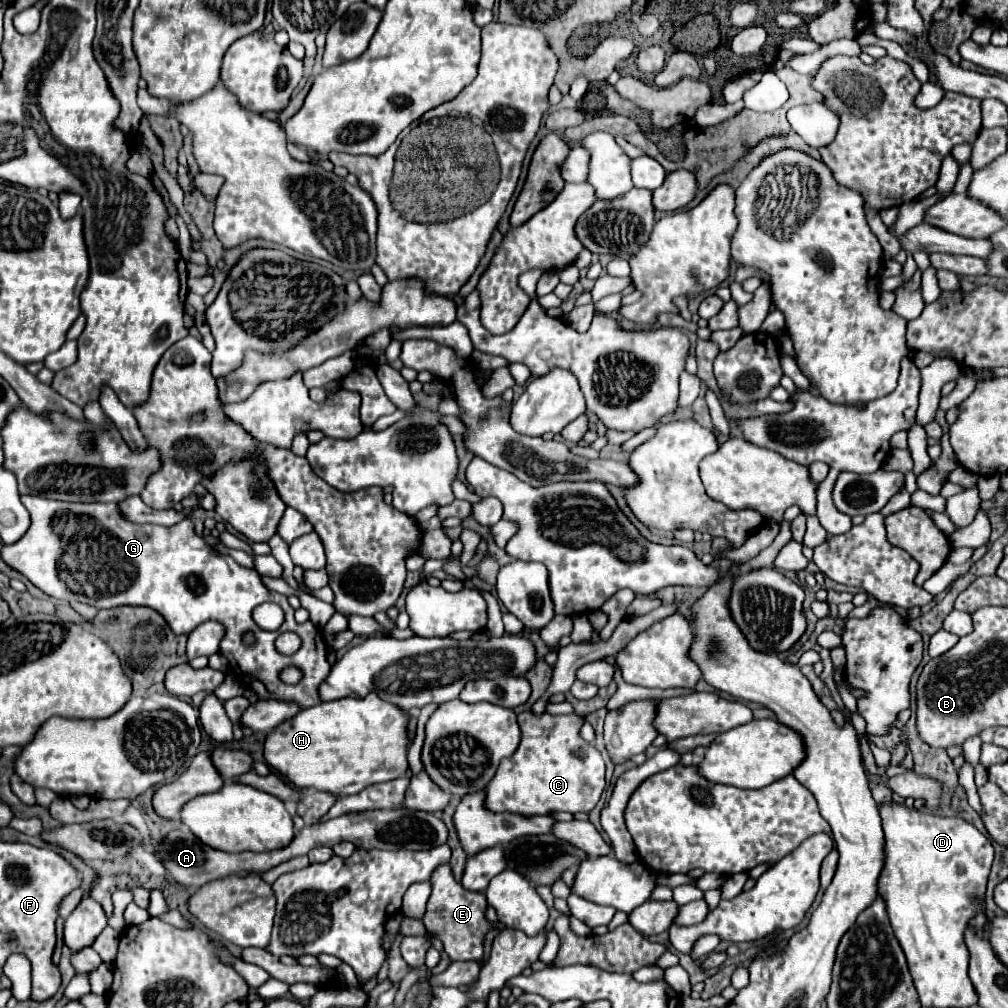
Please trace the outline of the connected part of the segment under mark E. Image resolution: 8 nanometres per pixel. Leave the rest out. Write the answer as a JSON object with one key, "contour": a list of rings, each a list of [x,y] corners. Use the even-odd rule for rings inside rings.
{"contour":[[[443,863],[433,871],[431,887],[433,891],[427,903],[427,913],[423,917],[425,927],[441,935],[443,949],[451,961],[481,961],[483,937],[491,929],[491,923],[485,919],[485,909],[487,909],[485,895],[463,889],[463,885],[455,881],[449,863]]]}

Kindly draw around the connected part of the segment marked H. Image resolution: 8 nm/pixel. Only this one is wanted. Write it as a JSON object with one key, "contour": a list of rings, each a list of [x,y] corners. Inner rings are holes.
{"contour":[[[375,693],[365,699],[337,699],[319,703],[315,707],[307,707],[297,715],[297,719],[291,719],[289,723],[281,723],[277,731],[267,735],[265,741],[265,761],[275,771],[279,771],[289,783],[293,783],[297,789],[315,787],[317,791],[331,791],[335,795],[351,795],[357,791],[363,791],[369,785],[385,783],[397,777],[403,777],[409,769],[407,763],[407,749],[409,749],[409,715],[407,711],[399,709],[393,703],[387,703],[379,699]]]}

